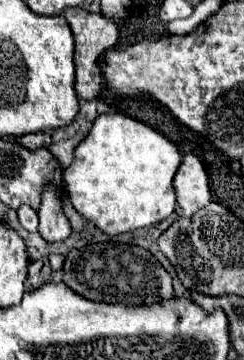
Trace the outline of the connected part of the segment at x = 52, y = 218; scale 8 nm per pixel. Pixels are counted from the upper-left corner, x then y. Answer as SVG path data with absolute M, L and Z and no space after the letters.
M49 186L43 192L43 202L39 208L39 234L47 242L61 242L71 234L71 224L63 214L61 198L57 188Z

